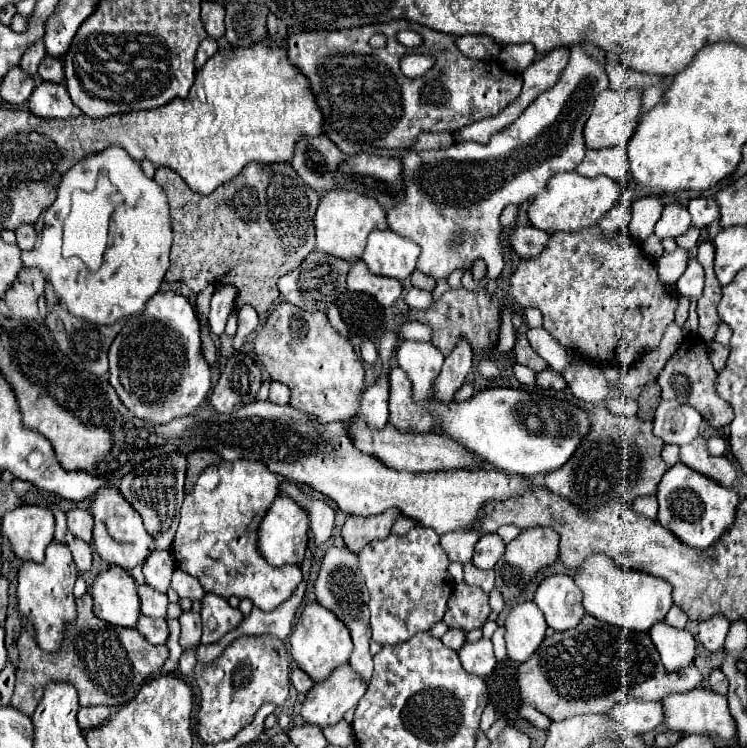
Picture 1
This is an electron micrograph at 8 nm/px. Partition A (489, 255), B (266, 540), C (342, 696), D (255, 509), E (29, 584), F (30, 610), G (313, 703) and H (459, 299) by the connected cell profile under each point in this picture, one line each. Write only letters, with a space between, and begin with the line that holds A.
A
B
C G
D
E F
H

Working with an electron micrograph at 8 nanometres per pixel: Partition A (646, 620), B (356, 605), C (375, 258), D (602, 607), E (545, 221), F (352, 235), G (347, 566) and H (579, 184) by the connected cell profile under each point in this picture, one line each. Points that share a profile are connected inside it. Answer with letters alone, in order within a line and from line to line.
A D
B G
C
E H
F

